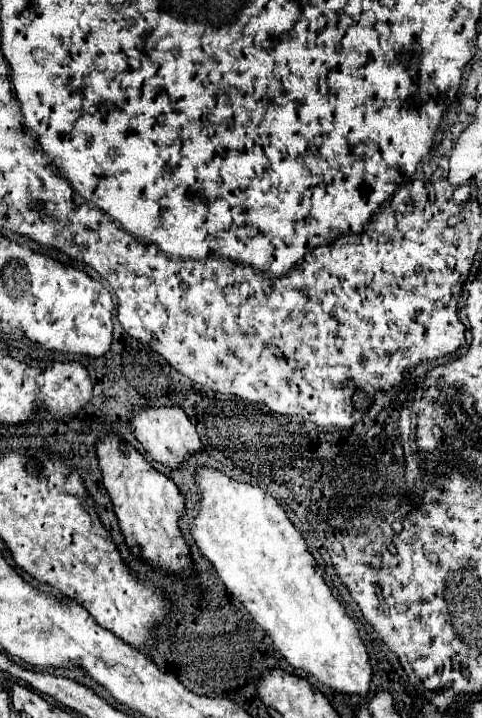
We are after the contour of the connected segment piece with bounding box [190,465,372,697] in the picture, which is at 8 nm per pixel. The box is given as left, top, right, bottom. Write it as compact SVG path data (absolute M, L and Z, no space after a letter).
M198 465L194 469L194 483L198 495L198 515L190 525L190 533L200 553L218 571L226 589L248 609L254 621L268 631L276 649L294 669L308 673L332 691L360 697L368 695L372 667L360 631L328 589L316 559L310 555L300 531L290 523L278 501L274 501L264 489L238 483L208 465Z

